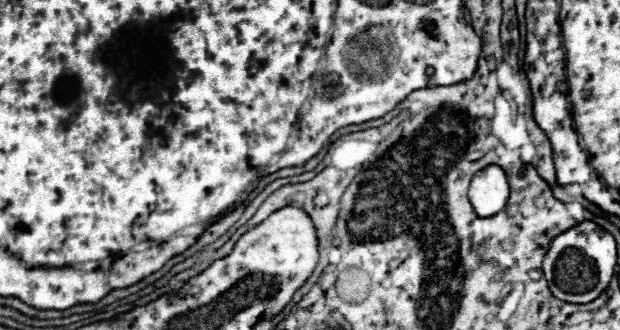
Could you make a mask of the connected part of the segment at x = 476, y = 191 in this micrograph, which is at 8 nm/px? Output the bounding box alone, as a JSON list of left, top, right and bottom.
[469,166,509,218]

